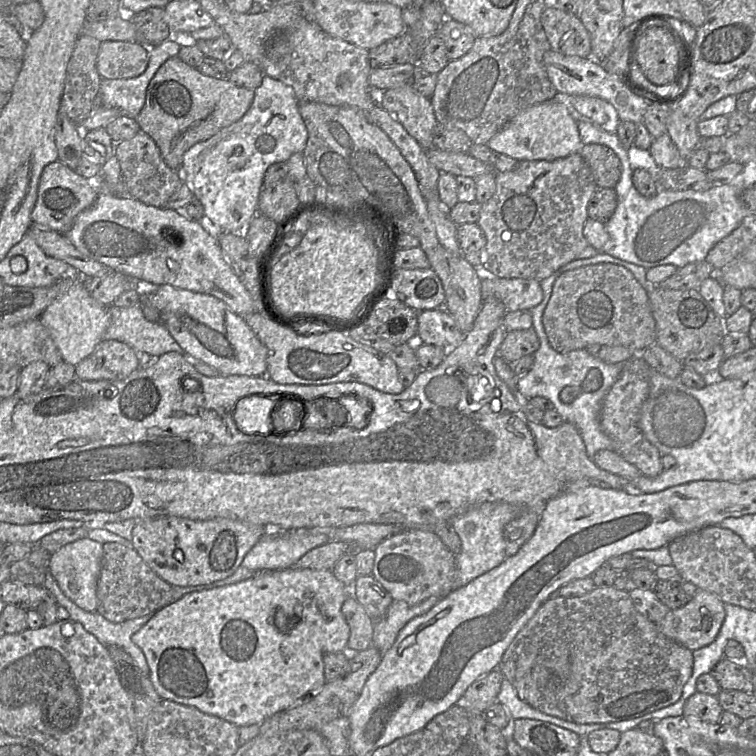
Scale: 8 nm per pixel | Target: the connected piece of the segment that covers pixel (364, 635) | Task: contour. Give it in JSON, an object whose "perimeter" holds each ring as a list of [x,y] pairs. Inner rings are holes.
{"perimeter":[[[351,595],[345,600],[341,611],[350,629],[346,648],[363,651],[372,646],[374,622],[363,606]]]}

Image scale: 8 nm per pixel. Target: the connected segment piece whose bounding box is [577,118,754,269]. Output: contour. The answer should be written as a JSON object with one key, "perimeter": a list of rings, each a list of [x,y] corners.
{"perimeter":[[[578,119],[580,139],[585,144],[601,144],[611,148],[619,157],[622,173],[614,187],[618,204],[605,223],[610,239],[600,252],[643,266],[671,264],[683,267],[706,259],[709,251],[730,235],[750,212],[741,200],[746,187],[733,184],[714,184],[707,190],[660,190],[653,197],[641,195],[632,180],[627,149],[620,143],[616,133],[608,132],[589,120]]]}

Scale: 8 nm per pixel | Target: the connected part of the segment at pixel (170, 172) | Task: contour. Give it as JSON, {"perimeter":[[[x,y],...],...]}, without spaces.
{"perimeter":[[[138,132],[133,138],[115,144],[115,155],[119,161],[125,194],[132,199],[158,208],[166,207],[170,197],[183,181],[177,170],[171,169],[163,160],[155,141],[145,132]]]}

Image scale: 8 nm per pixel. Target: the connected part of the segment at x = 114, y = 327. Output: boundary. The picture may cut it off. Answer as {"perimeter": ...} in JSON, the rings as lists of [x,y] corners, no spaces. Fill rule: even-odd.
{"perimeter":[[[140,306],[108,307],[109,326],[104,340],[111,339],[127,344],[140,355],[158,358],[168,352],[184,353],[161,322],[147,320]]]}

